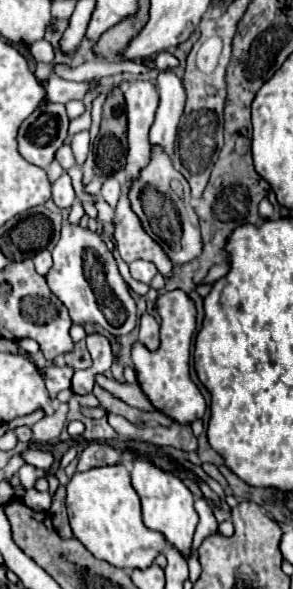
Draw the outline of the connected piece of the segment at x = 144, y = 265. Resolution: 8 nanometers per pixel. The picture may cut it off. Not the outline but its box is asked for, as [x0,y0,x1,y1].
[129,261,157,283]

